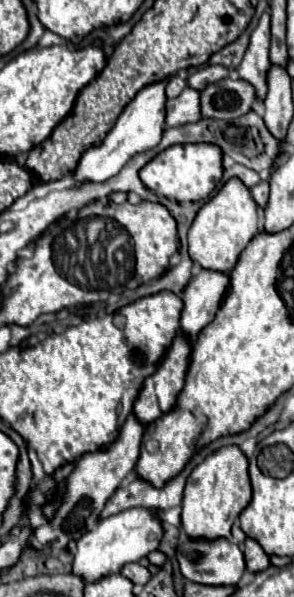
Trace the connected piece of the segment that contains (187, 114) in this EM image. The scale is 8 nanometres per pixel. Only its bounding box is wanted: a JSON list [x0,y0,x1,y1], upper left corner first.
[165,86,199,126]

